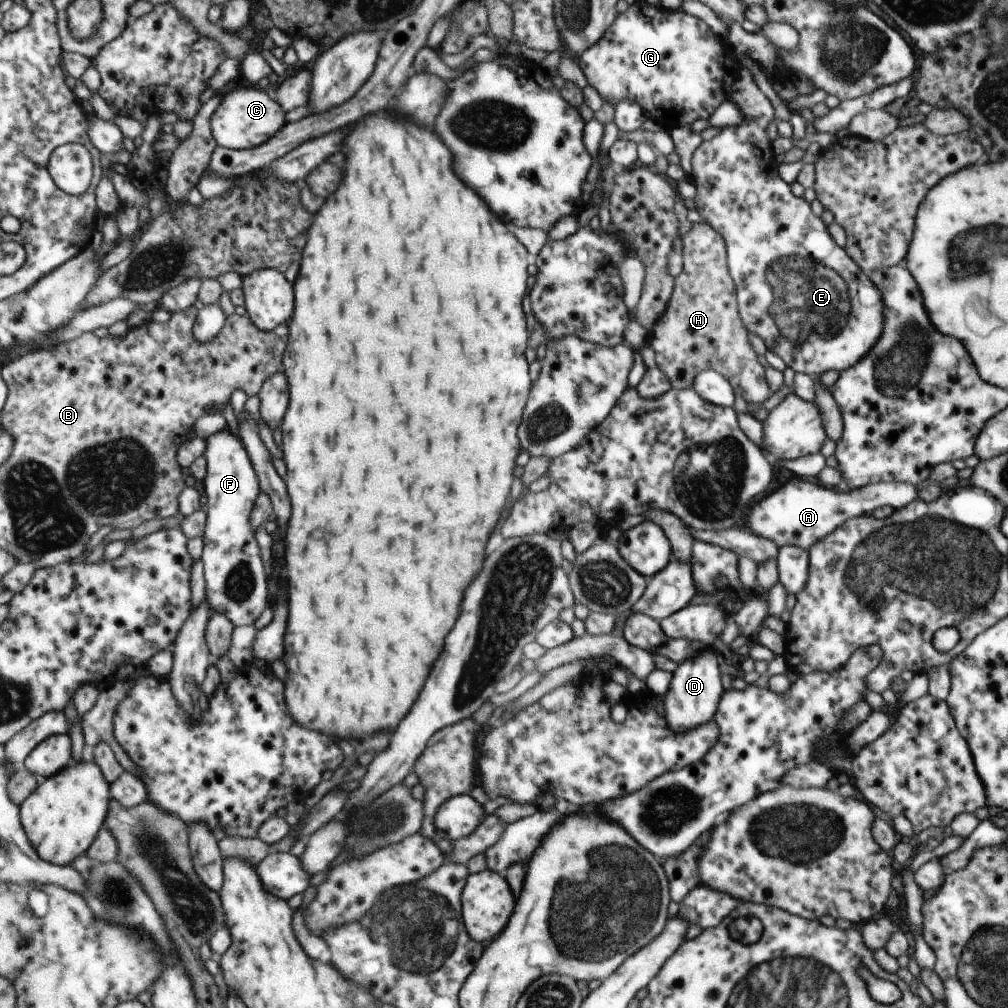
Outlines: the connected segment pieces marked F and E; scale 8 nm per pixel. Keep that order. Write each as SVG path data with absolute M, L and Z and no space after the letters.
M229 427L208 439L208 476L204 480L209 497L209 521L205 532L204 564L208 601L216 612L226 614L237 627L255 625L270 604L268 572L262 558L253 512L262 494L261 477L241 436Z
M743 68L741 79L736 84L736 90L730 96L730 101L734 103L742 112L744 120L738 126L726 126L721 132L710 140L702 141L700 146L692 154L692 162L690 164L691 175L688 175L688 182L694 184L696 188L696 196L694 200L694 210L700 216L725 237L725 244L728 246L728 267L729 272L733 276L737 287L737 303L740 305L740 313L745 327L750 334L755 334L768 347L771 359L776 361L782 367L790 367L794 372L802 372L808 374L810 378L816 381L821 377L823 372L834 370L834 372L848 371L850 367L856 367L866 355L872 351L872 344L878 340L878 336L882 334L882 298L884 298L880 289L873 283L872 278L868 278L854 262L852 258L842 250L841 245L834 241L828 232L828 225L824 224L820 216L816 216L810 208L810 202L804 200L803 197L796 197L790 192L788 182L780 180L778 172L778 158L776 154L772 154L772 146L770 142L766 142L766 126L770 124L770 120L774 120L774 105L770 104L771 100L762 92L761 87L757 84L756 78L747 68Z

